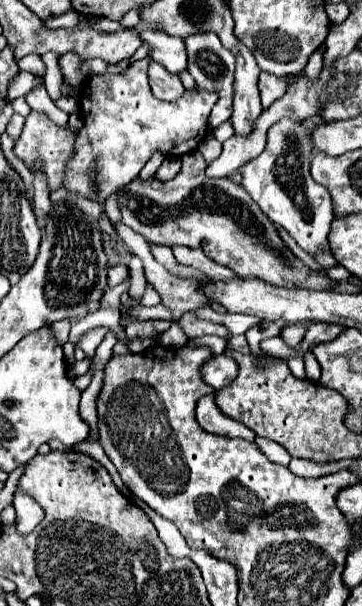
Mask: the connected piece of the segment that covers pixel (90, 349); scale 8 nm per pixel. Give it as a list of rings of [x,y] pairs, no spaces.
[[[95,328],[95,330],[87,332],[87,334],[81,338],[81,342],[79,342],[79,346],[81,346],[83,352],[87,354],[87,358],[91,358],[91,362],[93,362],[93,358],[95,358],[97,346],[101,344],[101,340],[103,340],[105,334],[107,334],[107,328]]]

